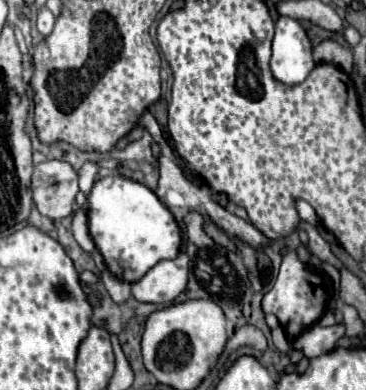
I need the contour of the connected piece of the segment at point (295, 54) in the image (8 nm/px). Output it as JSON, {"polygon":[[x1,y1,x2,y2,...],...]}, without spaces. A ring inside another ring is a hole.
{"polygon":[[279,17,275,23,271,57,273,77,281,83,297,85,311,73,313,67,315,61,311,57,311,43,305,29,297,23,297,19]]}

